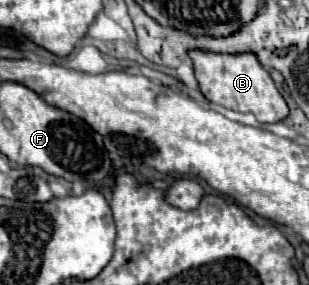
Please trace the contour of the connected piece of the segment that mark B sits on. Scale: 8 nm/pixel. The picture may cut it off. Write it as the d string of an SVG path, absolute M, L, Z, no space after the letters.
M191 51L189 55L195 63L195 79L199 81L199 89L207 101L239 113L253 113L259 123L279 123L289 115L285 99L281 97L273 79L261 67L261 63L253 53L219 55L219 53Z

